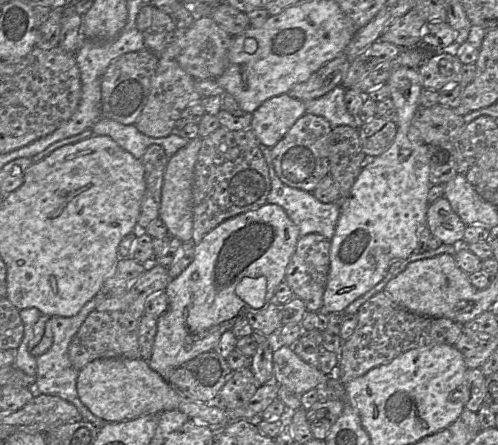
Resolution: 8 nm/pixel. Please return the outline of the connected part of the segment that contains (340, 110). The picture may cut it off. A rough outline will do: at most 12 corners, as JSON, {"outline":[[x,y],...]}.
{"outline":[[338,85],[320,98],[302,101],[306,113],[332,128],[362,123],[348,112],[346,88]]}

